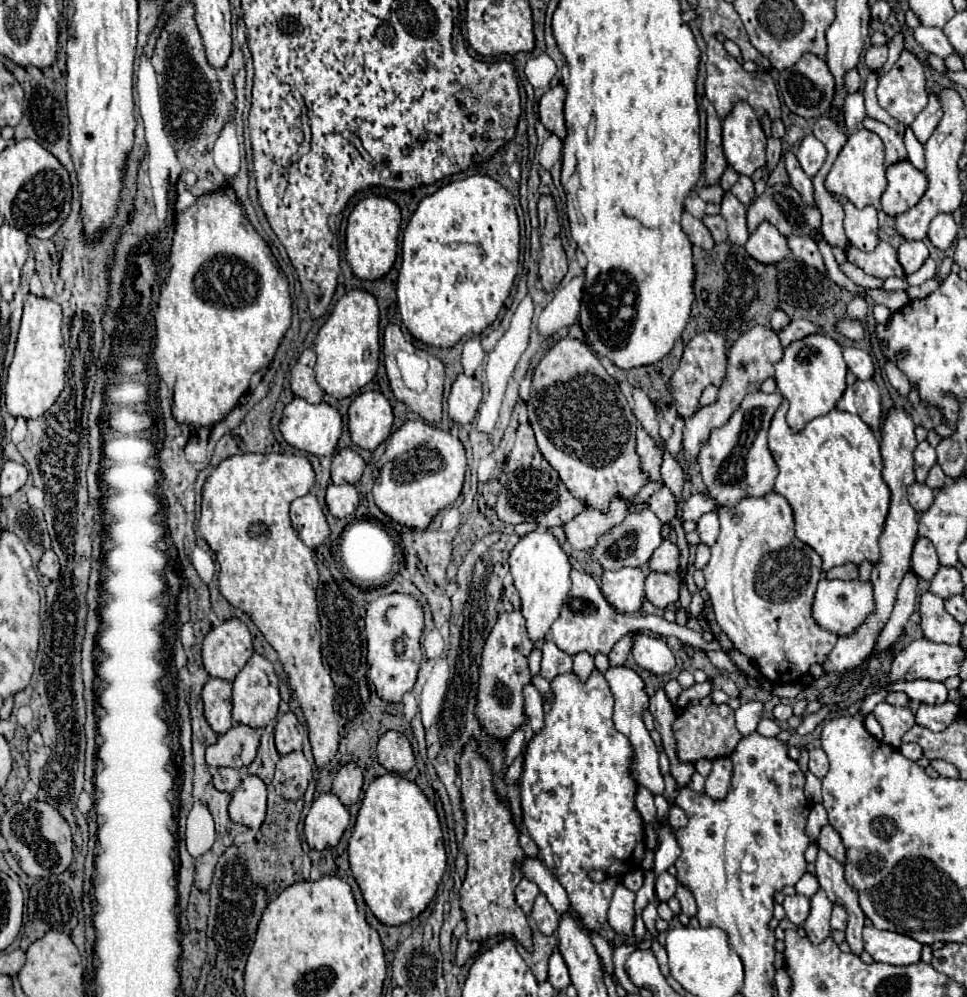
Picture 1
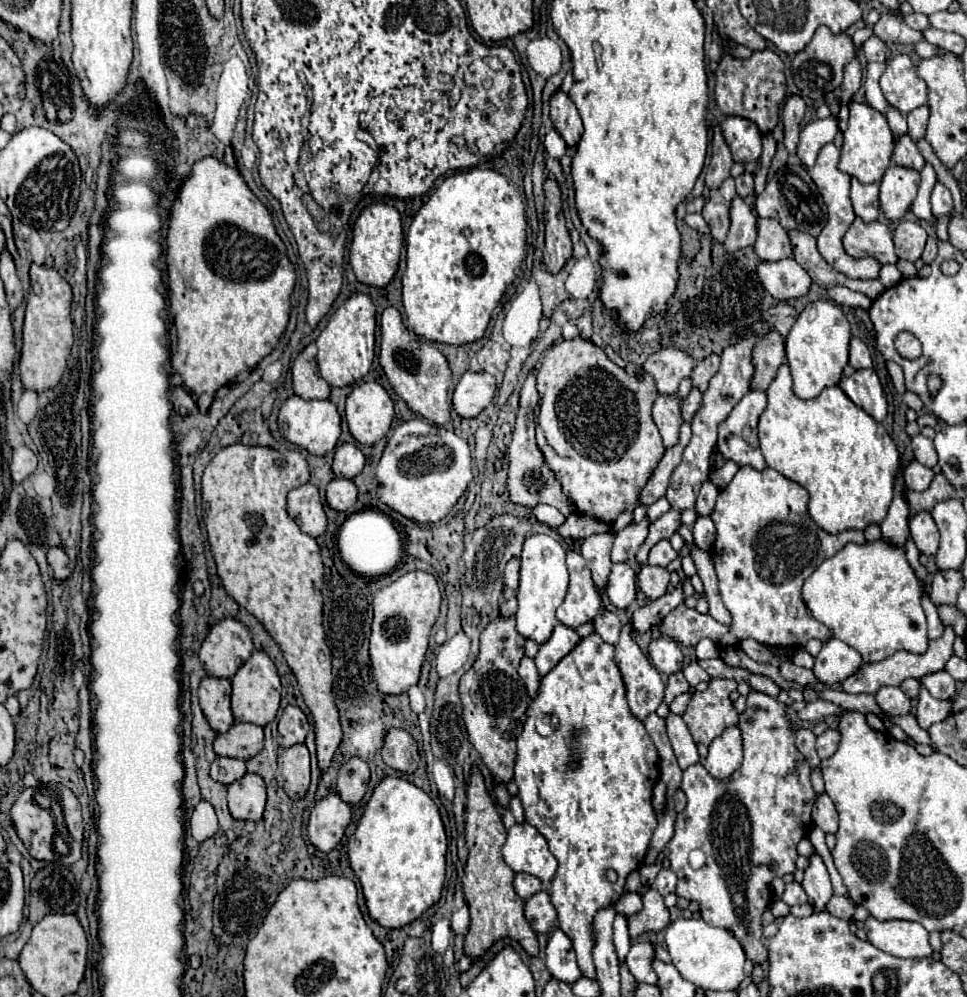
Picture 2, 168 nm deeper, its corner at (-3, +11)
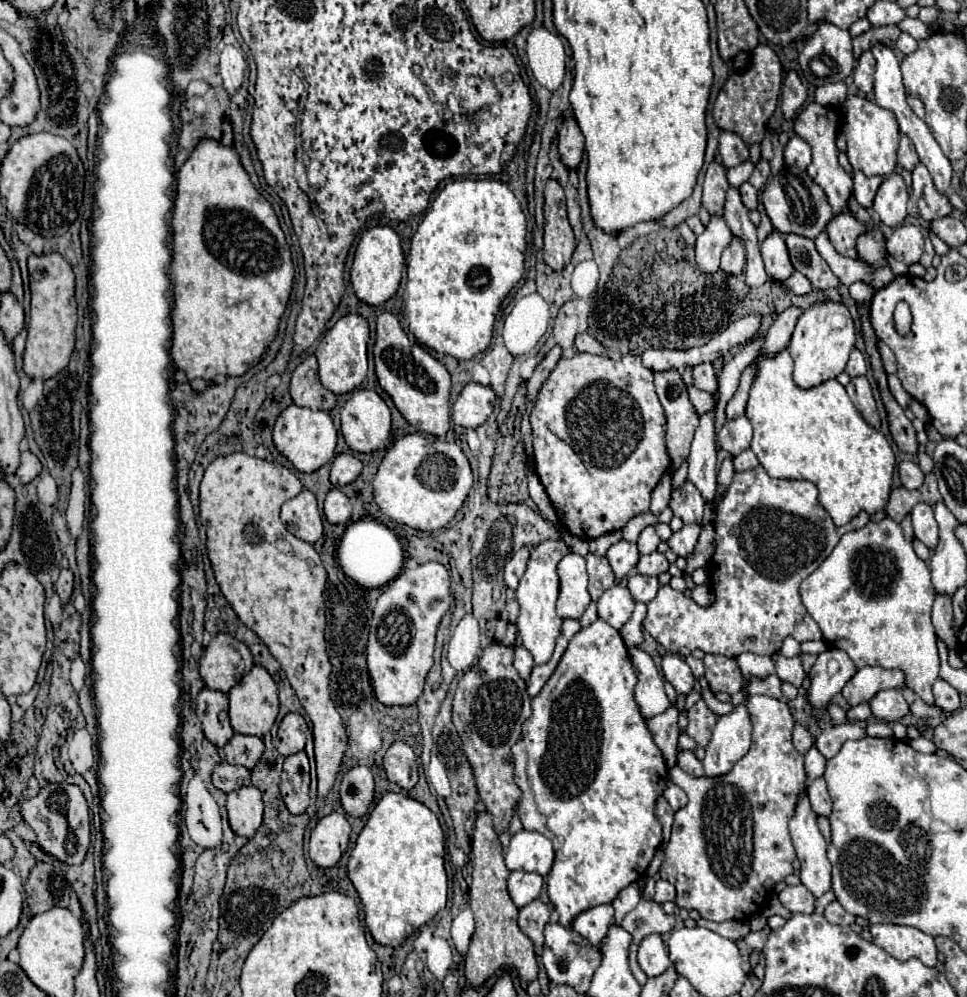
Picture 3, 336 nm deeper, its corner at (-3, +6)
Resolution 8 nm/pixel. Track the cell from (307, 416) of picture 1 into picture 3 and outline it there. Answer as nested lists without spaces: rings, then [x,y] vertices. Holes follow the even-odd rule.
[[[290,404],[276,420],[274,426],[274,444],[276,448],[294,464],[296,470],[300,472],[314,472],[328,464],[334,458],[334,448],[336,448],[336,438],[338,430],[332,422],[332,416],[324,410],[310,410],[310,408],[300,408],[296,404]]]

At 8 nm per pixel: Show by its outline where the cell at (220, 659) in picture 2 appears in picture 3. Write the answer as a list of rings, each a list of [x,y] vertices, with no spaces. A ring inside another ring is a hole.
[[[228,632],[216,634],[206,646],[202,658],[202,680],[208,688],[228,692],[234,684],[240,682],[242,674],[250,672],[254,658],[248,646]]]

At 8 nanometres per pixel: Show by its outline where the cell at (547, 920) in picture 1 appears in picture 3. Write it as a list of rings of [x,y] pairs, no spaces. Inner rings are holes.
[[[534,900],[528,906],[520,908],[518,926],[534,942],[534,948],[536,948],[536,954],[538,956],[542,954],[542,946],[544,946],[544,926],[548,922],[550,922],[550,908],[542,900]]]

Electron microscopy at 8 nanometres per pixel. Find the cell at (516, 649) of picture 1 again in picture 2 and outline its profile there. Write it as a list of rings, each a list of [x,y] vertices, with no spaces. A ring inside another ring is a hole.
[[[498,617],[480,635],[480,653],[474,665],[462,675],[460,699],[462,699],[462,719],[470,743],[480,753],[484,765],[496,783],[508,783],[514,775],[516,759],[516,737],[522,733],[526,721],[528,693],[518,677],[518,663],[524,657],[524,637],[516,631],[514,617]]]

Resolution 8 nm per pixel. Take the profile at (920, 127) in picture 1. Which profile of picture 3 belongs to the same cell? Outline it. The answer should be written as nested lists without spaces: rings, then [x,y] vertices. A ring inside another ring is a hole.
[[[902,134],[898,148],[898,166],[912,170],[916,164],[918,164],[918,154],[914,150],[914,144],[910,142],[910,138],[906,138],[906,134]]]

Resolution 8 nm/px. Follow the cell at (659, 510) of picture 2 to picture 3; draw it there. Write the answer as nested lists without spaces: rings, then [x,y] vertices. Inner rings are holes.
[[[646,526],[646,528],[642,530],[642,534],[640,534],[640,538],[638,538],[636,544],[638,544],[640,554],[650,554],[650,552],[654,552],[654,550],[658,548],[658,544],[660,544],[660,538],[658,538],[654,526]]]

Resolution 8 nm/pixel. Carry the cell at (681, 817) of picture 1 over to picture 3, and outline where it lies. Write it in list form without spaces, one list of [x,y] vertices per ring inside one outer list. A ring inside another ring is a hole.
[[[672,780],[668,782],[668,786],[666,786],[666,790],[664,790],[664,798],[670,802],[670,806],[672,806],[672,810],[674,810],[674,812],[676,812],[676,810],[680,810],[680,808],[684,808],[684,806],[686,806],[686,802],[688,802],[688,798],[686,798],[684,790],[682,790],[682,788],[678,788]]]

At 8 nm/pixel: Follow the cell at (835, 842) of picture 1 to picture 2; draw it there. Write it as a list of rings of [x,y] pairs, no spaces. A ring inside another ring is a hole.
[[[820,793],[816,797],[814,809],[812,809],[812,821],[824,833],[836,833],[838,831],[838,813],[836,813],[834,803],[830,801],[830,797],[826,793]]]

